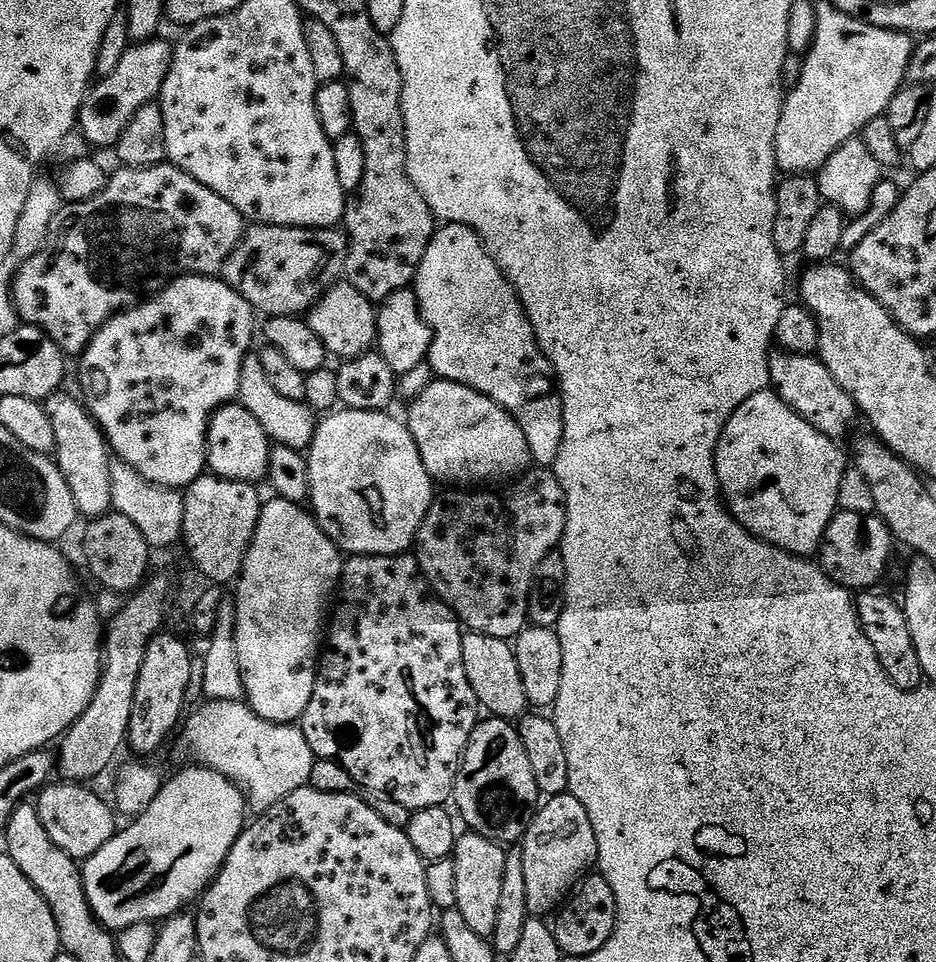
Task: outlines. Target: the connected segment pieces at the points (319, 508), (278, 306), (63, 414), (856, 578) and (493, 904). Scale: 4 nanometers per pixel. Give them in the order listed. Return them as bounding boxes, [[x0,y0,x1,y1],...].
[[307,410,434,556],[222,224,348,317],[43,390,114,518],[818,511,894,590],[451,832,508,938]]

